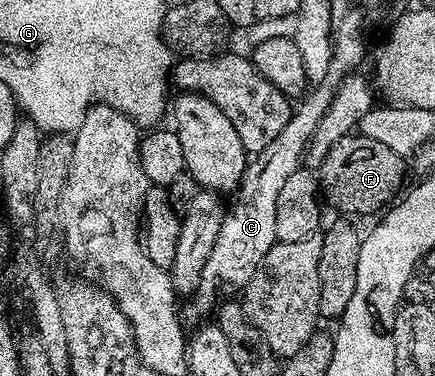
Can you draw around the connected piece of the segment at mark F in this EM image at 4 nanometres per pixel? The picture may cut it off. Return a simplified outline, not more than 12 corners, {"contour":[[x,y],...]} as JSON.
{"contour":[[360,133],[317,168],[323,200],[368,215],[398,194],[403,156]]}

